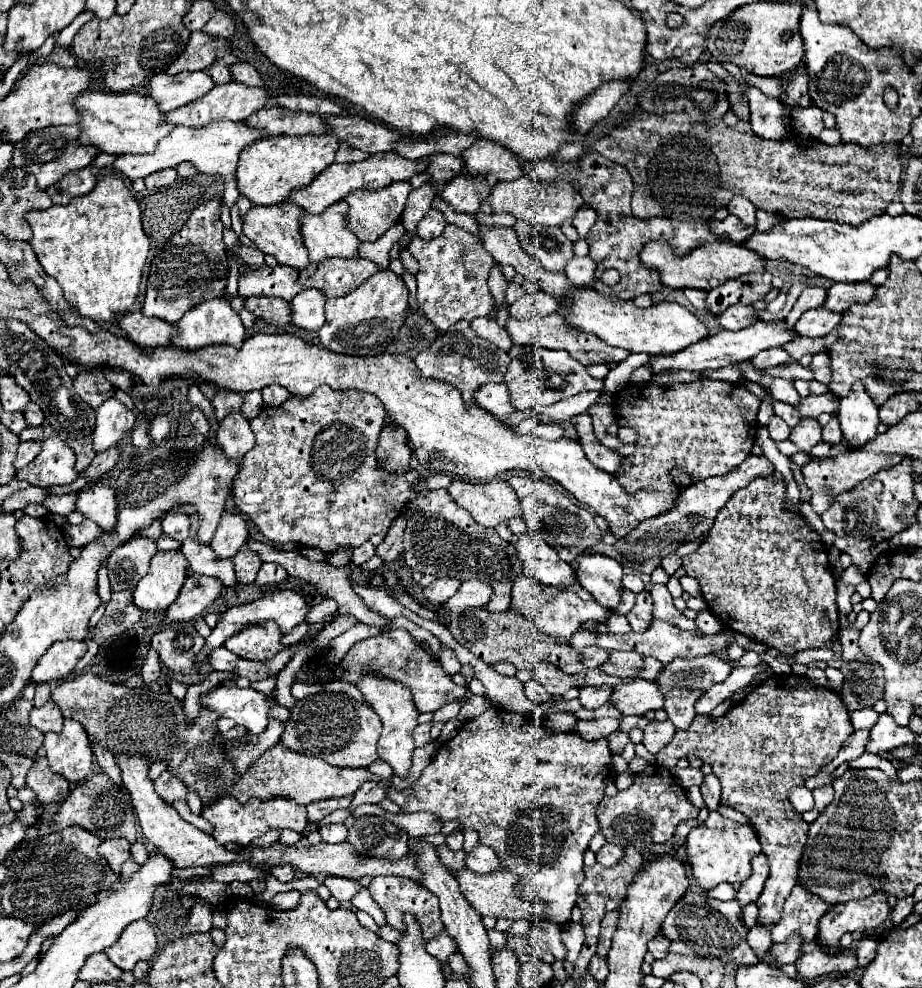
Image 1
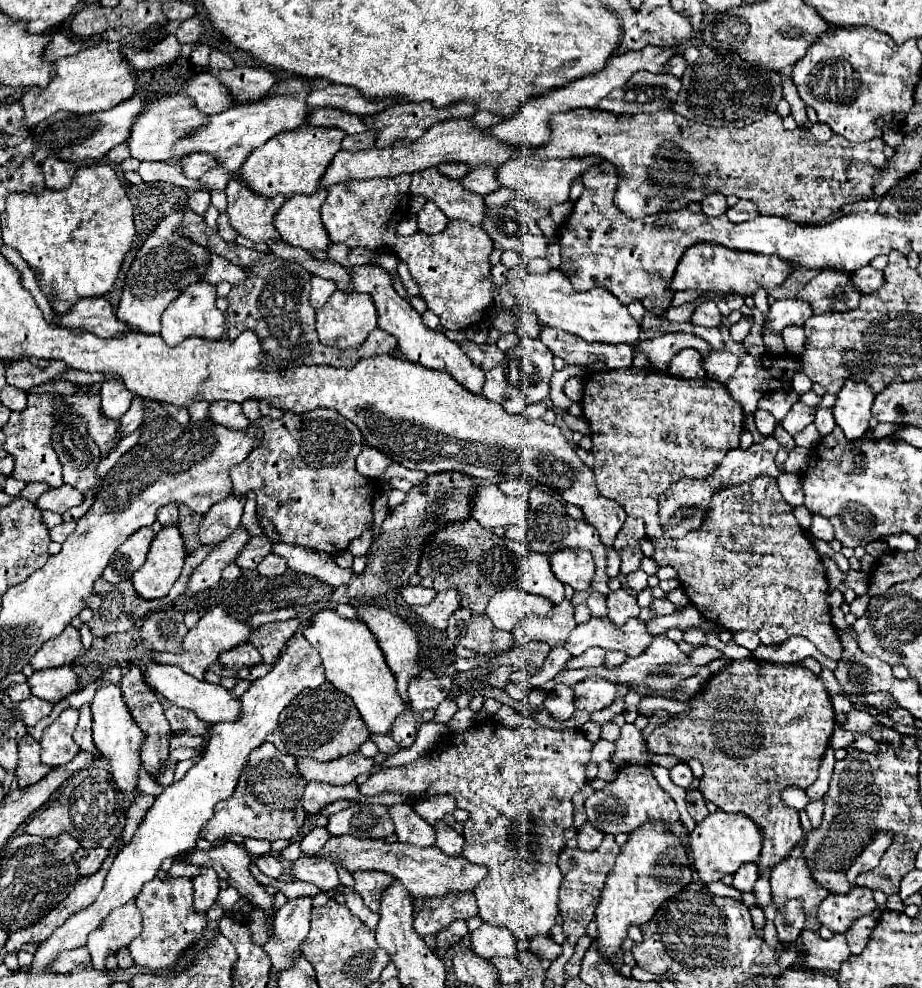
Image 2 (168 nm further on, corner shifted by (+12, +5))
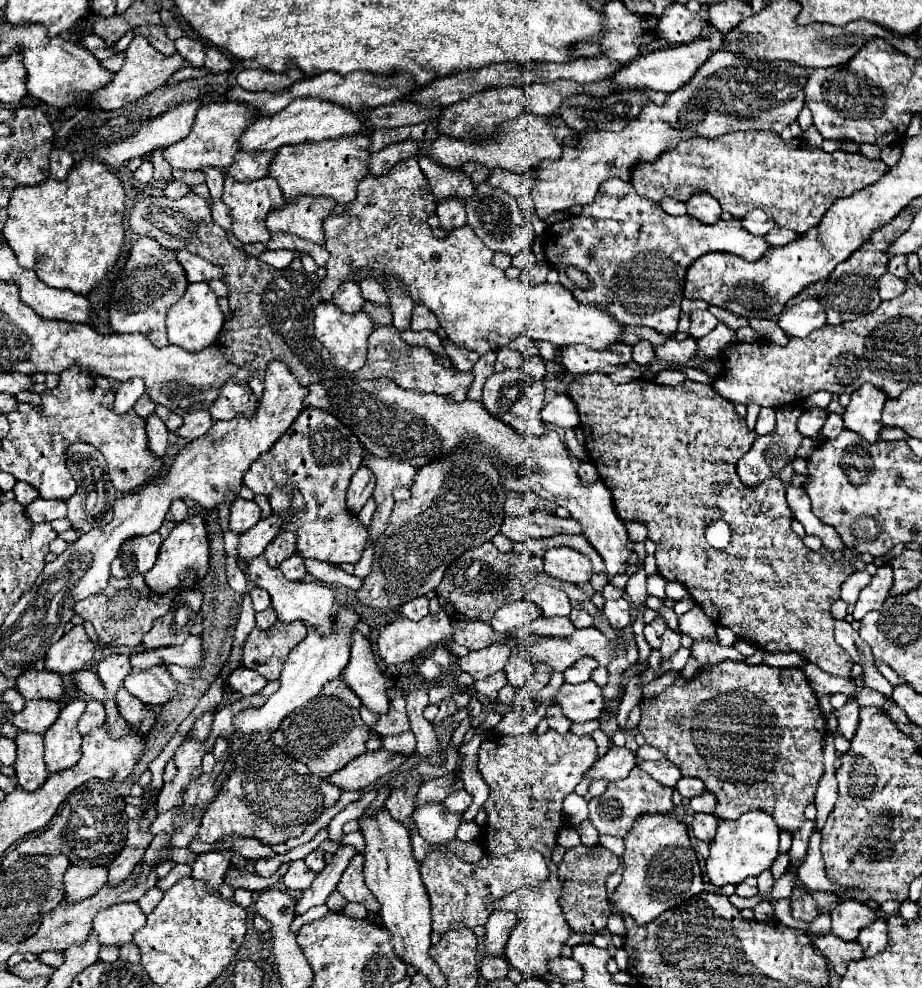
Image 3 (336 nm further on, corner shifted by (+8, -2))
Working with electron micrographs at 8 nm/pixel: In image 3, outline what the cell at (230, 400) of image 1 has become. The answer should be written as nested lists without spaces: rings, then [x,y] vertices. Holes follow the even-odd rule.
[[[197,411],[197,413],[185,415],[183,419],[185,419],[185,423],[183,423],[183,427],[181,427],[177,433],[179,433],[181,437],[189,439],[189,441],[205,435],[205,433],[211,429],[211,425],[213,425],[209,411]]]

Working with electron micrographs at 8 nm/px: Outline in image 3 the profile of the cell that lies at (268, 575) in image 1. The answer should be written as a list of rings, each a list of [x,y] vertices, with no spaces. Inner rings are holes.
[[[293,555],[293,557],[289,557],[287,561],[283,561],[283,563],[279,565],[279,571],[283,573],[283,577],[293,579],[293,581],[303,579],[305,573],[307,573],[305,567],[303,567],[303,557],[301,557],[301,555]]]

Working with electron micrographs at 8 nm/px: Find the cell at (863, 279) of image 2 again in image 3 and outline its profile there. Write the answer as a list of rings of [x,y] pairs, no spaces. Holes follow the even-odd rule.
[[[885,273],[885,275],[879,279],[879,297],[881,297],[881,299],[899,297],[903,291],[905,291],[905,281],[903,281],[901,277],[895,277],[895,275]]]

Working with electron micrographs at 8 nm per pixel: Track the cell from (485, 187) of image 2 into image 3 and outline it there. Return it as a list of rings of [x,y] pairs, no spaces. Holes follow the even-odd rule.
[[[493,169],[487,183],[495,189],[495,187],[501,187],[501,191],[513,195],[515,199],[517,197],[525,197],[531,193],[533,189],[533,171],[527,171],[523,175],[517,175],[517,173],[511,173],[511,171],[505,171],[505,169]]]

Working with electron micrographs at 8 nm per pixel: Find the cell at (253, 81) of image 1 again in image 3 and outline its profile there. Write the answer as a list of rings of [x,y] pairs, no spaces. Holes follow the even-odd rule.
[[[209,47],[209,49],[207,49],[205,69],[213,71],[213,73],[225,73],[225,71],[229,71],[231,67],[233,67],[233,63],[231,63],[231,59],[229,59],[223,51],[219,51],[217,47]]]

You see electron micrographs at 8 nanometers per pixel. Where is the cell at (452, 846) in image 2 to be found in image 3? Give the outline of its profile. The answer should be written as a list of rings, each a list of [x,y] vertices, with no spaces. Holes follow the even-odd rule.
[[[425,803],[413,811],[419,835],[431,845],[447,845],[455,839],[455,831],[461,825],[459,815],[445,813],[441,803]]]

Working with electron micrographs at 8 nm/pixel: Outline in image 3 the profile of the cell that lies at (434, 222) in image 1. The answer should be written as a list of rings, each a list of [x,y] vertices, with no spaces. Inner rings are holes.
[[[447,199],[443,201],[443,205],[437,205],[437,217],[439,217],[439,225],[445,231],[453,231],[455,227],[461,227],[467,223],[465,217],[465,207],[459,199]]]

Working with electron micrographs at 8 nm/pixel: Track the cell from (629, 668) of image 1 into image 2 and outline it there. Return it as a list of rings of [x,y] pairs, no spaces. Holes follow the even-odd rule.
[[[591,648],[591,650],[585,650],[581,656],[575,656],[575,658],[571,658],[569,662],[567,662],[567,670],[571,670],[571,668],[575,668],[575,670],[579,670],[579,668],[593,668],[593,666],[601,666],[603,664],[603,660],[605,660],[605,654],[607,654],[607,650],[599,650],[599,648]]]

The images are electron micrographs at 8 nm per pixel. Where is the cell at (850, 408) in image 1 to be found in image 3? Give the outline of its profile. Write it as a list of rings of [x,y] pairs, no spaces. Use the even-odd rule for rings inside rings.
[[[871,383],[853,391],[851,401],[843,413],[845,429],[861,435],[869,443],[875,443],[883,427],[881,411],[885,401],[887,401],[887,395]]]

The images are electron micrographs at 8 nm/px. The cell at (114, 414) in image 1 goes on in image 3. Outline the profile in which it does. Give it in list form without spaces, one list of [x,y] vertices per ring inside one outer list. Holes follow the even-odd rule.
[[[133,377],[125,383],[121,383],[121,387],[115,391],[115,403],[113,403],[113,411],[115,413],[127,413],[133,409],[133,403],[145,393],[143,381],[139,377]]]

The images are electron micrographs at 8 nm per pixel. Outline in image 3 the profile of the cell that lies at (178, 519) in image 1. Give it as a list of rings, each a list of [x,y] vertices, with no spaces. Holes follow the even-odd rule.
[[[173,501],[173,505],[169,507],[167,511],[167,521],[173,521],[173,523],[183,523],[187,519],[187,507],[183,501]]]

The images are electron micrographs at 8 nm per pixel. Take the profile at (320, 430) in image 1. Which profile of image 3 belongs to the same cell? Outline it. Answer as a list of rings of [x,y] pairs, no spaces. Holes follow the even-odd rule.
[[[303,409],[295,425],[291,425],[271,451],[251,463],[243,475],[243,483],[255,495],[265,495],[273,513],[287,517],[283,531],[297,535],[299,555],[331,565],[357,563],[365,549],[367,527],[349,511],[345,493],[361,461],[363,445],[337,417],[321,409]],[[295,491],[301,491],[305,499],[305,509],[299,513],[291,513],[291,495]]]

